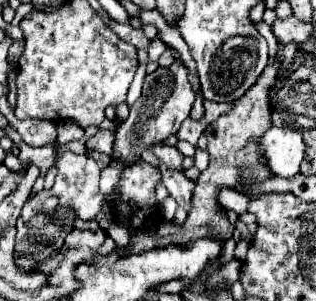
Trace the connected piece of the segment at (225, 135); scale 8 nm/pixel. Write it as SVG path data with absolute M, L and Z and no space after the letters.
M277 40L277 52L275 58L267 64L267 68L263 70L263 74L259 76L259 80L235 102L231 102L231 110L223 116L219 116L211 126L207 126L205 136L209 140L207 152L211 158L211 164L205 172L201 172L197 186L195 186L195 194L193 194L193 210L189 212L187 220L183 226L175 226L173 222L161 222L157 226L157 230L137 230L131 234L131 242L125 248L113 250L107 254L107 262L117 262L119 258L125 258L127 254L135 254L135 252L149 252L155 250L155 246L167 246L167 242L189 242L191 238L203 238L203 234L207 232L207 224L215 226L215 238L231 238L233 236L233 226L229 224L229 220L223 220L223 214L217 214L217 194L223 186L235 188L235 190L243 190L245 186L257 184L257 182L265 182L269 178L273 178L273 172L267 166L267 160L263 158L263 154L259 152L257 146L257 138L261 138L269 128L271 128L271 102L269 102L269 94L271 88L275 84L275 78L279 76L279 70L283 68L283 48L285 44Z

